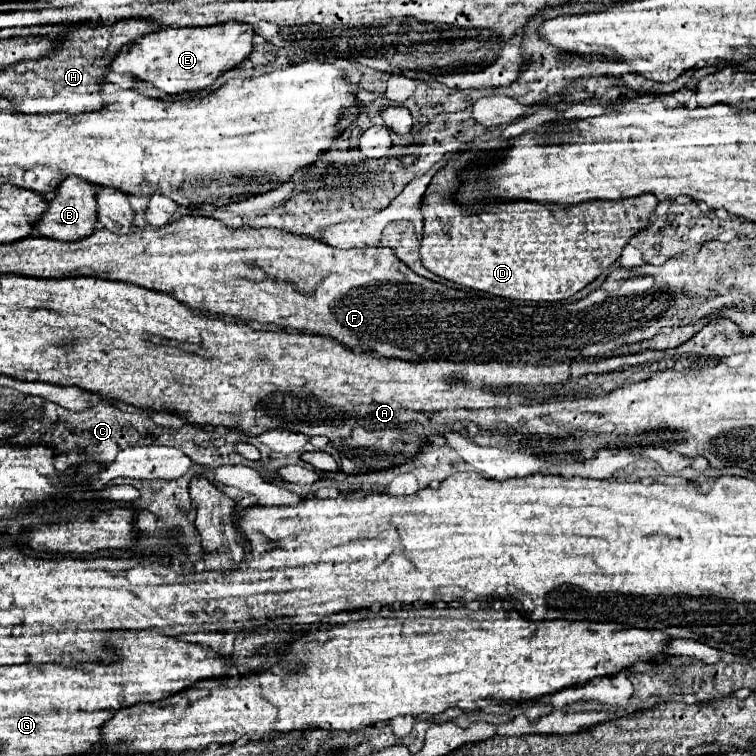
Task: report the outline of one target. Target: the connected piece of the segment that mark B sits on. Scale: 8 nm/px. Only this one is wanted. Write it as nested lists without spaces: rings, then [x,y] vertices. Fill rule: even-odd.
[[[69,176],[55,188],[55,196],[47,200],[47,210],[35,222],[35,232],[39,236],[47,236],[55,240],[79,240],[91,234],[91,230],[95,230],[95,222],[97,222],[95,186],[77,176]]]

